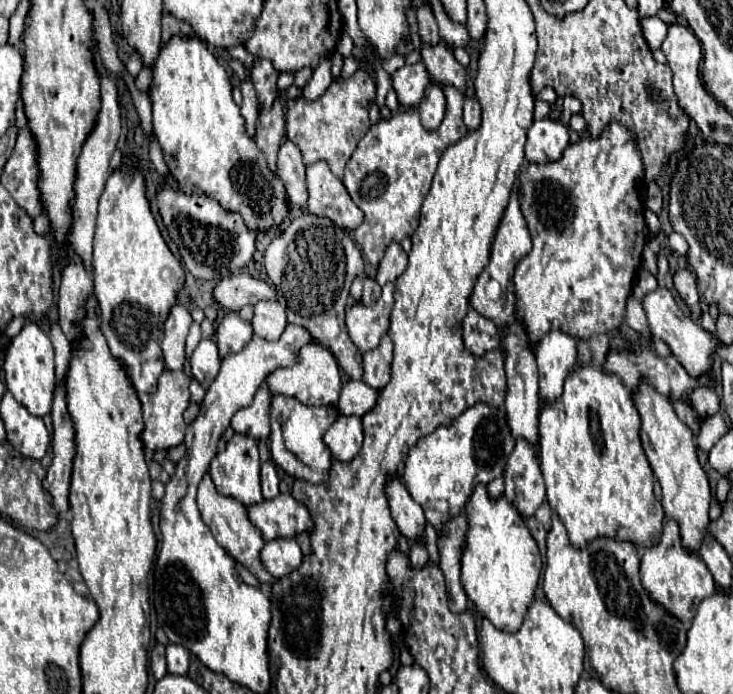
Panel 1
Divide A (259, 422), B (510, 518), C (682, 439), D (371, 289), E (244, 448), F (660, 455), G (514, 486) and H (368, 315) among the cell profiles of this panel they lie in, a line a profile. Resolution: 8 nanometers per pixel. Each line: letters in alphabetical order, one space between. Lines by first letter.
A
B
C F
D
E
G
H

